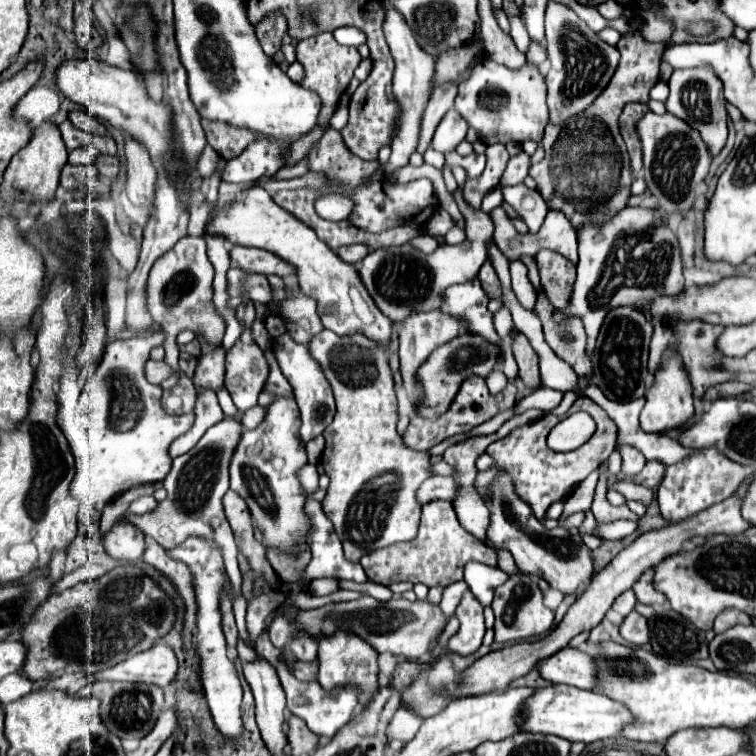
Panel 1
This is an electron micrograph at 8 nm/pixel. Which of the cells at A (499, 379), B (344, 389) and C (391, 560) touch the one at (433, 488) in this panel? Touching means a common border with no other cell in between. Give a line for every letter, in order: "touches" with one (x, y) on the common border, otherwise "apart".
A: apart
B: touches (417, 490)
C: touches (436, 499)

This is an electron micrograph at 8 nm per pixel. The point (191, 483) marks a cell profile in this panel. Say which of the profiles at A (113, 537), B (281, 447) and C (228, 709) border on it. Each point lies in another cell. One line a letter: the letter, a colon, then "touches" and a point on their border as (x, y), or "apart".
A: touches (134, 528)
B: touches (230, 459)
C: touches (206, 538)

